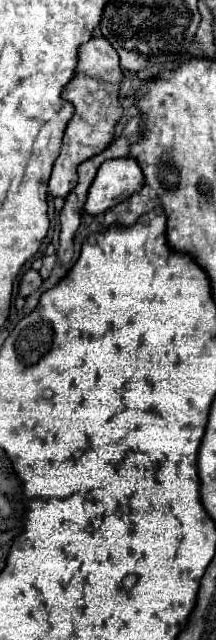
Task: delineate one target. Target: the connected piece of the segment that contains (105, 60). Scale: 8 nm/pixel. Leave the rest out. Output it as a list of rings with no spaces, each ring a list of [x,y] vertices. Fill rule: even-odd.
[[[91,38],[83,46],[79,46],[79,62],[75,70],[75,78],[65,86],[63,100],[69,100],[75,106],[75,114],[65,130],[59,158],[55,160],[53,174],[49,180],[49,192],[53,196],[65,198],[77,184],[77,166],[91,156],[103,152],[113,140],[115,124],[121,118],[119,104],[119,84],[123,78],[123,70],[119,66],[119,56],[111,48],[105,38]]]

